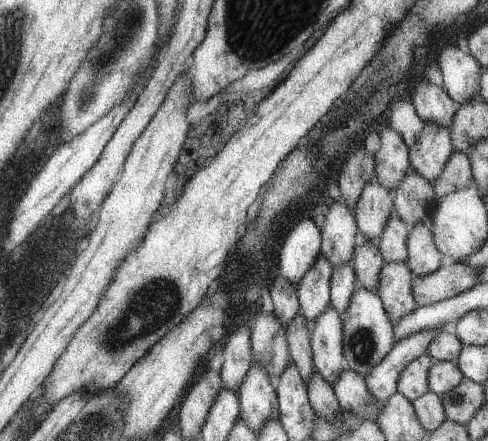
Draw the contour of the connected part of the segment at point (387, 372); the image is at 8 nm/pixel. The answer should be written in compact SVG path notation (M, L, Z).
M441 328L418 331L397 339L397 344L384 357L384 360L364 377L371 392L372 402L378 399L384 403L397 392L397 382L401 374L413 360L427 352L431 340L440 330Z

